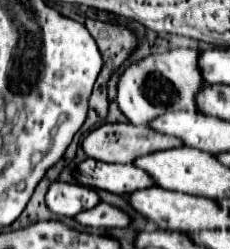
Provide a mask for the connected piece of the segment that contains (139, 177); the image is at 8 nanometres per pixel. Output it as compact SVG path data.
M85 159L79 163L77 171L73 171L73 177L87 187L93 189L105 189L109 193L127 195L143 187L151 187L151 177L147 173L135 169L135 165L111 165L111 163L99 163L93 159Z

